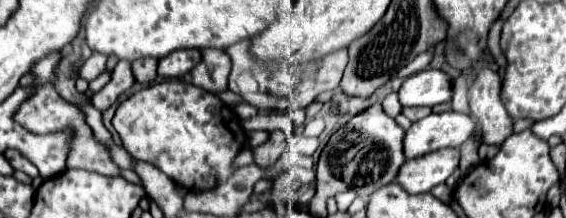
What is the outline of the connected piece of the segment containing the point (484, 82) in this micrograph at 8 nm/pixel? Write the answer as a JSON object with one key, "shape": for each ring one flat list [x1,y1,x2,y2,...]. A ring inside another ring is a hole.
{"shape":[[482,68,470,86,470,110,482,128,482,142,502,146,512,134,514,120,508,116,500,100,500,74]]}

